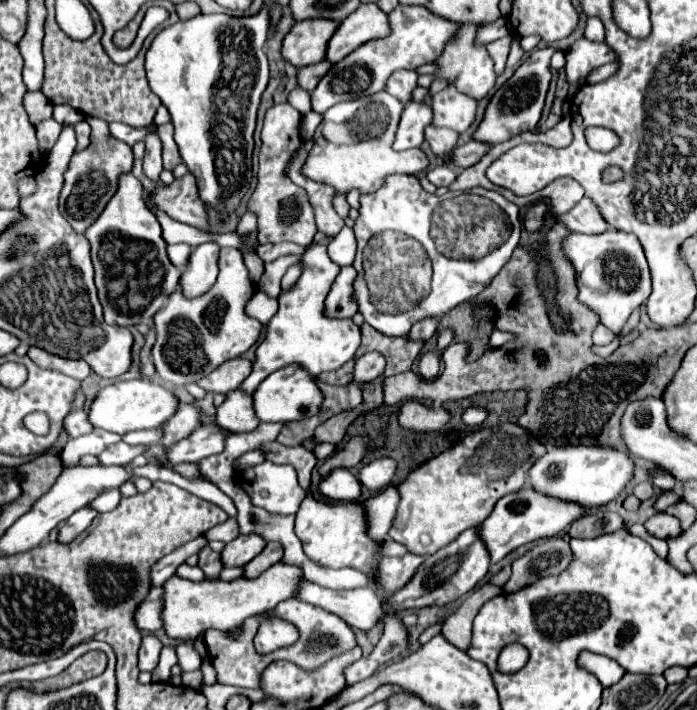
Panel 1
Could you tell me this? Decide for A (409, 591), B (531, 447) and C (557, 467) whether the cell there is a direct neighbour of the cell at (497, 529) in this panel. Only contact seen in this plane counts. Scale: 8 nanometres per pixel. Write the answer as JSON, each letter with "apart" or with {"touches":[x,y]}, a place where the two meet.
{"A":{"touches":[484,544]},"B":{"touches":[496,502]},"C":{"touches":[555,497]}}

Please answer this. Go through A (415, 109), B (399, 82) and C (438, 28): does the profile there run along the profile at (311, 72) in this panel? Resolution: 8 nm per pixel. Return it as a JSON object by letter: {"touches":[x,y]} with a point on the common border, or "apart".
{"A":"apart","B":"apart","C":{"touches":[321,77]}}

